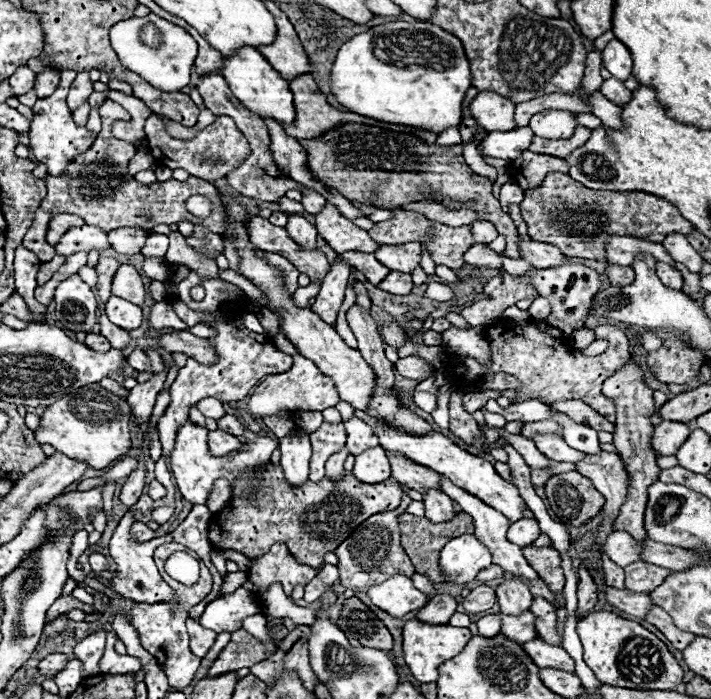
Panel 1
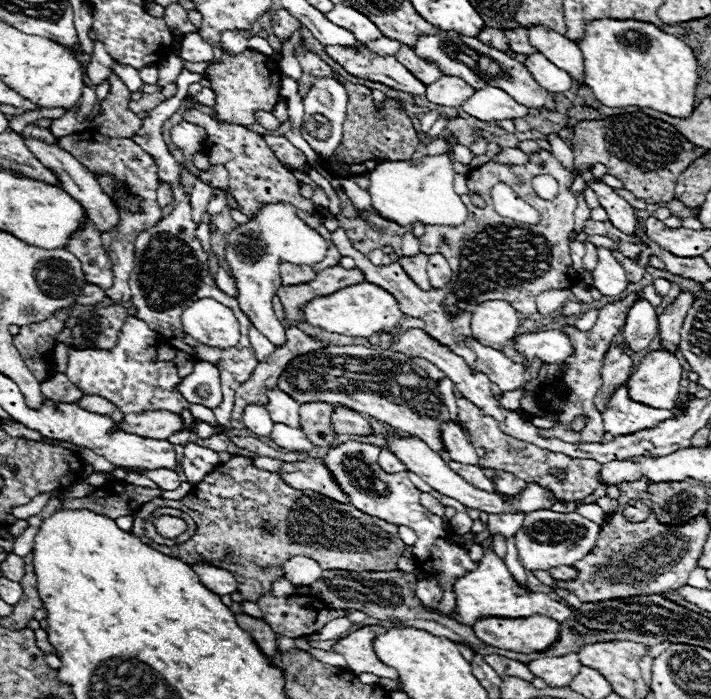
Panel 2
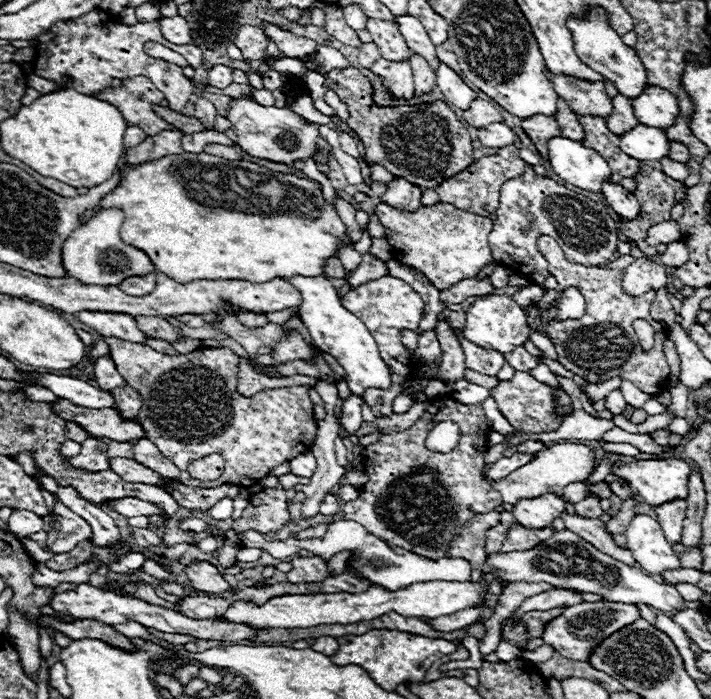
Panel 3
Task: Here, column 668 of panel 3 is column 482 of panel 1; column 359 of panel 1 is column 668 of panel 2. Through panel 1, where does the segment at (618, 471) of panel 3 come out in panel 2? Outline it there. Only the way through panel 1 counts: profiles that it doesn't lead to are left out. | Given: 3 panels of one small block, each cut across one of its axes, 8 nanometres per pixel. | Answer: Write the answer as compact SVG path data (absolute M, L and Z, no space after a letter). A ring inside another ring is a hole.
M626 384L618 386L612 392L612 396L608 400L608 408L606 408L606 412L602 412L606 432L610 432L614 436L632 434L642 428L650 428L656 422L662 422L670 416L672 416L670 410L660 410L660 408L652 408L652 406L634 402L628 396Z

